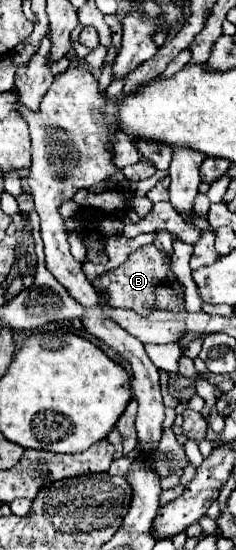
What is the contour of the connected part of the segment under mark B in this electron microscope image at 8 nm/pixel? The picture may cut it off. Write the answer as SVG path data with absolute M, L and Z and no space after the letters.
M145 244L139 250L131 252L129 258L115 270L99 274L91 284L97 292L107 292L109 298L103 302L111 308L135 310L135 312L151 312L151 310L171 310L185 312L185 300L175 294L171 284L175 282L175 274L171 270L171 254L163 258L161 250L153 244Z

